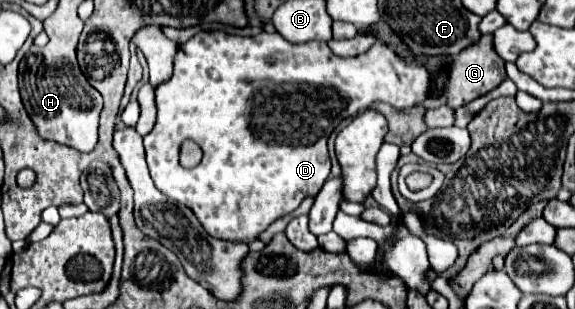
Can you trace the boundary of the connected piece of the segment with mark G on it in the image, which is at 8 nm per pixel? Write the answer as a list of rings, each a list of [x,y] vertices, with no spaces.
[[[483,35],[479,39],[479,43],[473,43],[471,47],[463,49],[453,59],[453,65],[451,65],[451,71],[449,71],[449,81],[447,81],[445,91],[443,91],[445,97],[449,99],[449,107],[457,109],[461,105],[467,105],[473,99],[485,95],[487,91],[499,87],[501,81],[507,77],[505,67],[501,67],[501,63],[505,65],[505,61],[501,61],[501,57],[493,49],[493,35]]]

